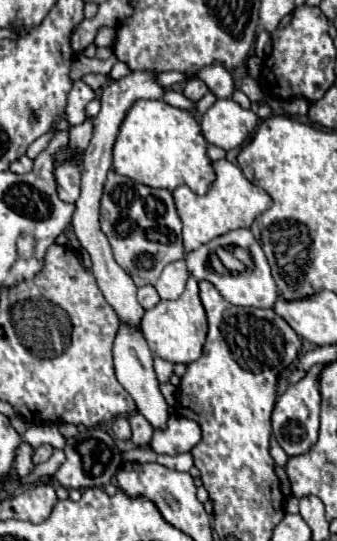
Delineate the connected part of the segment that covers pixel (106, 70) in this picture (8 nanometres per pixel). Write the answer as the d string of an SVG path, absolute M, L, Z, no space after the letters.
M113 53L106 61L97 58L88 58L83 54L79 54L71 66L69 75L73 81L89 73L108 75L116 62L116 56Z

